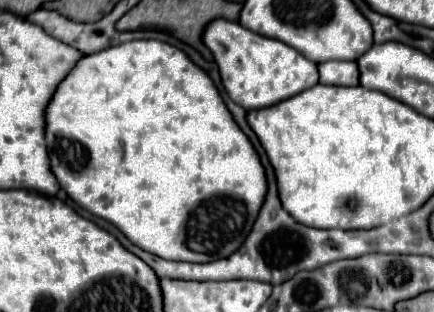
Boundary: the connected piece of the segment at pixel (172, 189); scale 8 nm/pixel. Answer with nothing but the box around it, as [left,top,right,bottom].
[46,40,268,262]

